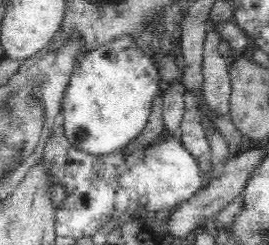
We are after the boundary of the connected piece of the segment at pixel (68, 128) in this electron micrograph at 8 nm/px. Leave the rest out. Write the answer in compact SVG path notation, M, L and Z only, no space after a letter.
M126 33L81 56L62 100L60 120L67 139L91 154L108 154L130 144L143 132L153 98L162 87L152 57Z

